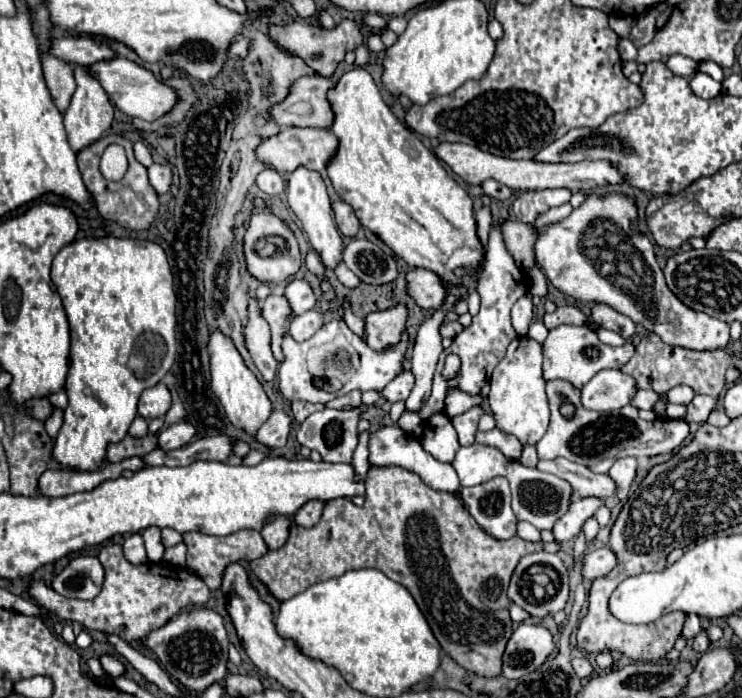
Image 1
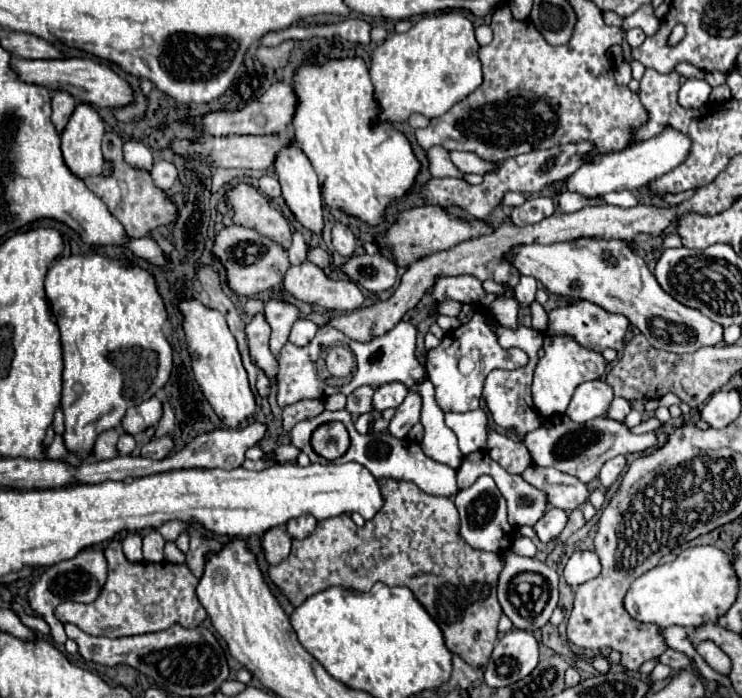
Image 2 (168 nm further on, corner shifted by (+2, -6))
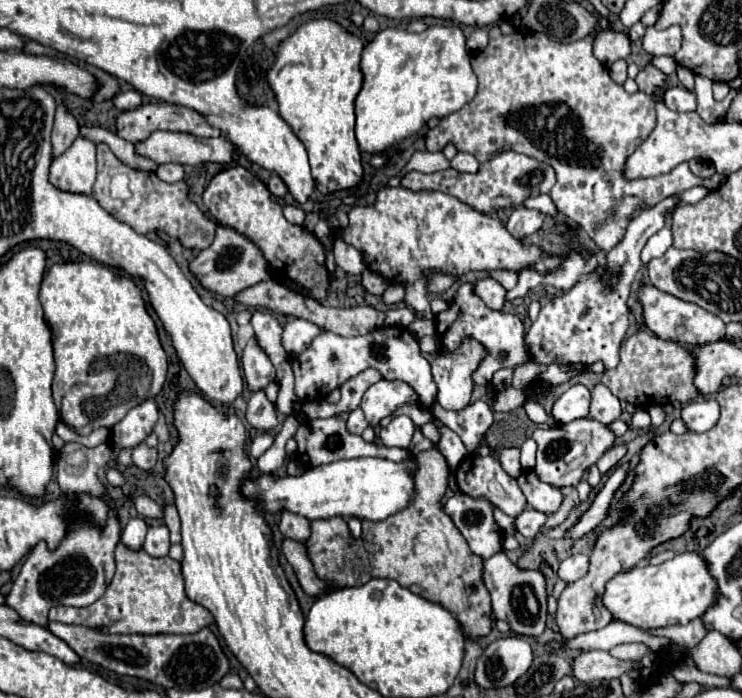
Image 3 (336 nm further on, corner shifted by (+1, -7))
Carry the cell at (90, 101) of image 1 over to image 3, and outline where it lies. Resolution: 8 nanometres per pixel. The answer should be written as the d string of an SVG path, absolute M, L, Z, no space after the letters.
M78 136L50 166L50 184L62 192L92 194L96 180L96 144Z

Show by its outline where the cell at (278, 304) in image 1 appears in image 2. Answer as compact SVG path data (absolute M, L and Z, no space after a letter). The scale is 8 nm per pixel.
M257 313L247 325L249 349L251 349L251 357L255 359L255 363L273 379L277 375L279 365L277 365L277 357L269 349L269 335L271 335L271 327L265 315Z

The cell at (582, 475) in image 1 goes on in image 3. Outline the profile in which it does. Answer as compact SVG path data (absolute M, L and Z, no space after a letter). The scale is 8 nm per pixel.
M524 470L518 478L516 478L522 494L526 496L526 502L530 508L544 512L544 514L552 514L558 510L560 502L562 502L562 492L560 488L554 488L550 484L542 484L542 480L538 480L538 476L534 476L532 470Z

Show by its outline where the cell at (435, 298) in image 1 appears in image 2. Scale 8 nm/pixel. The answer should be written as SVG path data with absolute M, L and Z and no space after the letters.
M457 275L457 277L437 277L431 287L431 297L441 301L459 301L459 303L477 303L485 295L481 281L473 275Z

